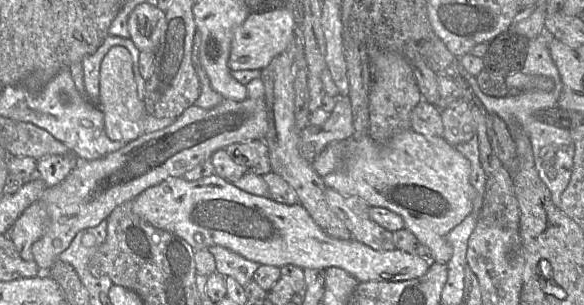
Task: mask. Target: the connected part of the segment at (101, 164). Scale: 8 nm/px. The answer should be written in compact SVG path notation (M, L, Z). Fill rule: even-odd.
M247 97L243 101L224 99L211 109L194 104L168 127L144 133L118 151L99 159L79 161L63 181L47 187L40 197L47 210L48 227L43 236L32 244L34 261L43 273L48 274L78 232L97 226L121 203L133 200L145 189L167 178L183 176L210 158L215 151L226 149L228 145L264 140L267 131L265 98Z

